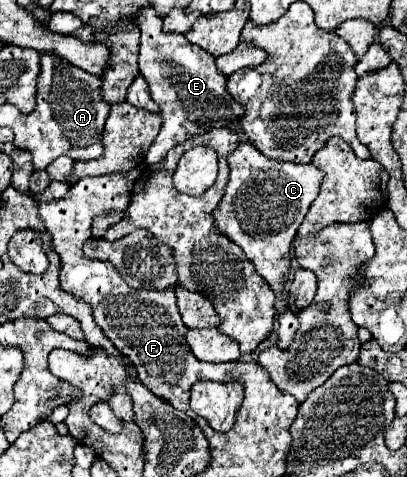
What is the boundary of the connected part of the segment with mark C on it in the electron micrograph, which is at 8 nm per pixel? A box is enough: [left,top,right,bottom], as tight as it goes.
[214,144,324,312]

